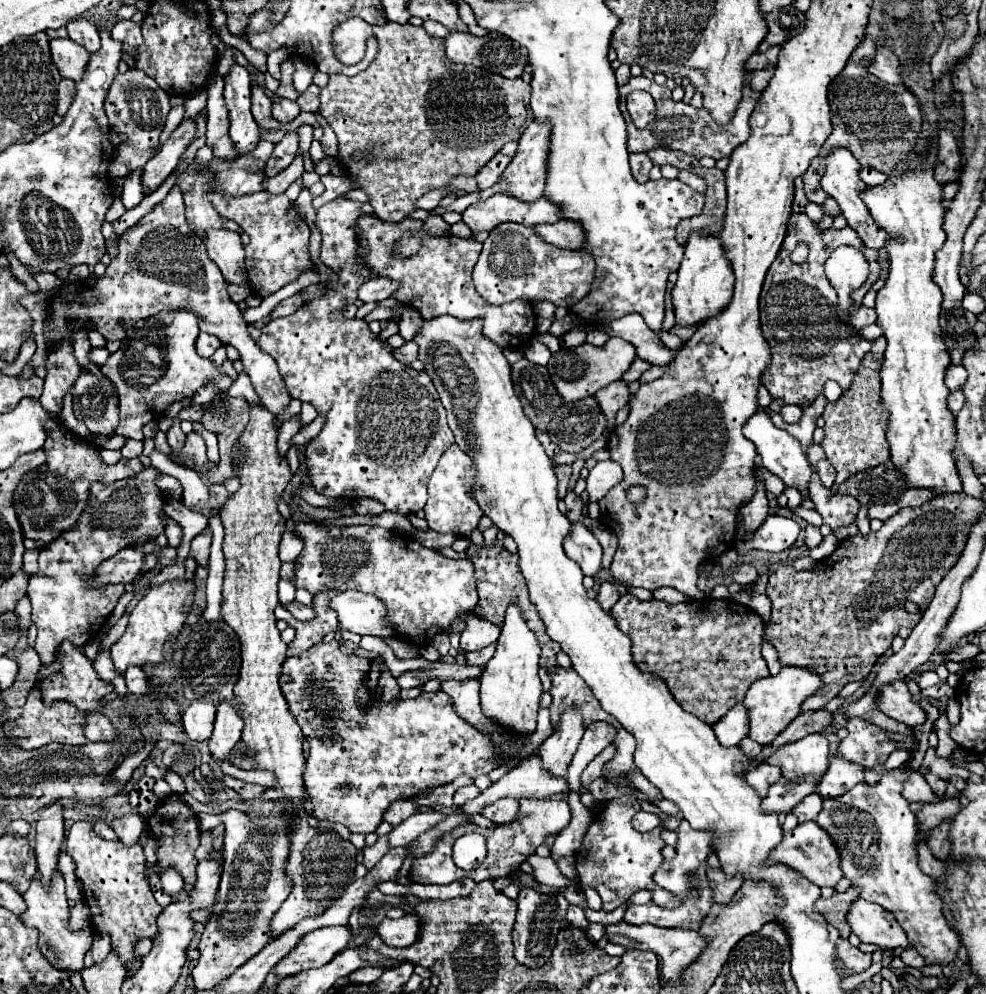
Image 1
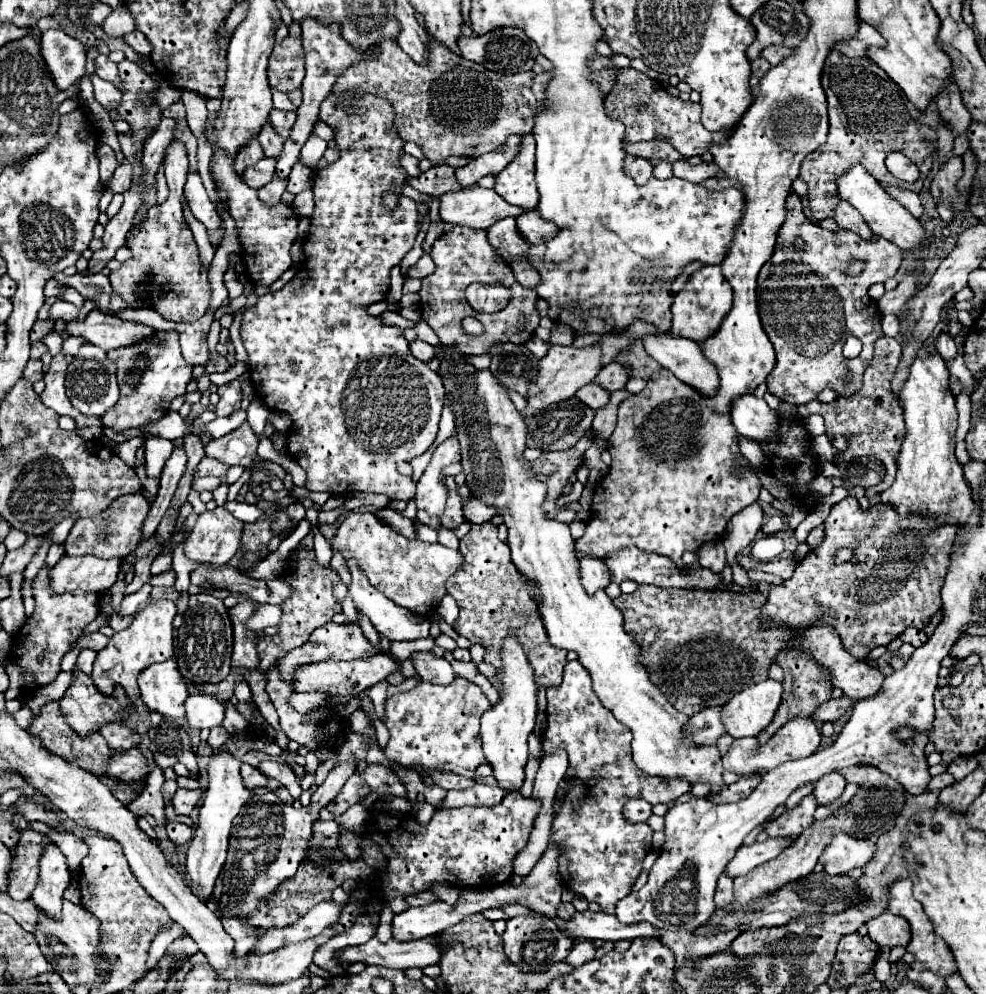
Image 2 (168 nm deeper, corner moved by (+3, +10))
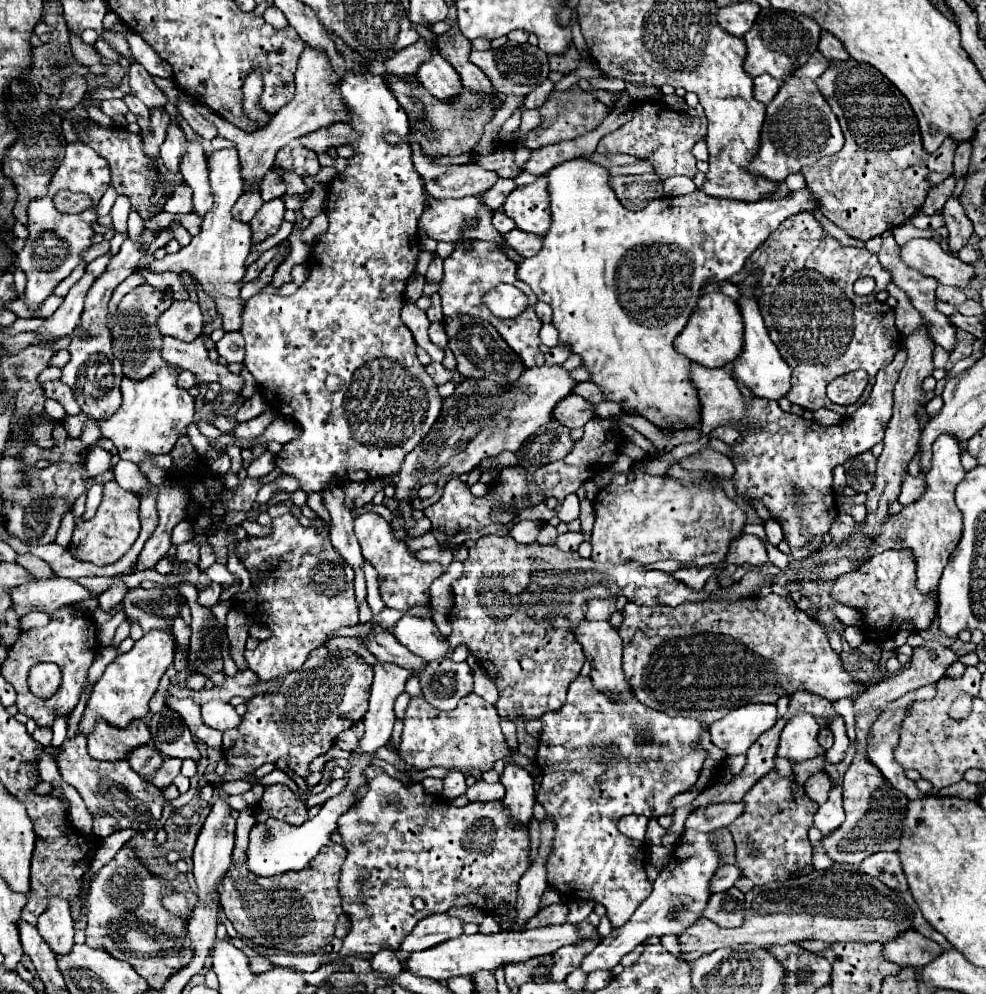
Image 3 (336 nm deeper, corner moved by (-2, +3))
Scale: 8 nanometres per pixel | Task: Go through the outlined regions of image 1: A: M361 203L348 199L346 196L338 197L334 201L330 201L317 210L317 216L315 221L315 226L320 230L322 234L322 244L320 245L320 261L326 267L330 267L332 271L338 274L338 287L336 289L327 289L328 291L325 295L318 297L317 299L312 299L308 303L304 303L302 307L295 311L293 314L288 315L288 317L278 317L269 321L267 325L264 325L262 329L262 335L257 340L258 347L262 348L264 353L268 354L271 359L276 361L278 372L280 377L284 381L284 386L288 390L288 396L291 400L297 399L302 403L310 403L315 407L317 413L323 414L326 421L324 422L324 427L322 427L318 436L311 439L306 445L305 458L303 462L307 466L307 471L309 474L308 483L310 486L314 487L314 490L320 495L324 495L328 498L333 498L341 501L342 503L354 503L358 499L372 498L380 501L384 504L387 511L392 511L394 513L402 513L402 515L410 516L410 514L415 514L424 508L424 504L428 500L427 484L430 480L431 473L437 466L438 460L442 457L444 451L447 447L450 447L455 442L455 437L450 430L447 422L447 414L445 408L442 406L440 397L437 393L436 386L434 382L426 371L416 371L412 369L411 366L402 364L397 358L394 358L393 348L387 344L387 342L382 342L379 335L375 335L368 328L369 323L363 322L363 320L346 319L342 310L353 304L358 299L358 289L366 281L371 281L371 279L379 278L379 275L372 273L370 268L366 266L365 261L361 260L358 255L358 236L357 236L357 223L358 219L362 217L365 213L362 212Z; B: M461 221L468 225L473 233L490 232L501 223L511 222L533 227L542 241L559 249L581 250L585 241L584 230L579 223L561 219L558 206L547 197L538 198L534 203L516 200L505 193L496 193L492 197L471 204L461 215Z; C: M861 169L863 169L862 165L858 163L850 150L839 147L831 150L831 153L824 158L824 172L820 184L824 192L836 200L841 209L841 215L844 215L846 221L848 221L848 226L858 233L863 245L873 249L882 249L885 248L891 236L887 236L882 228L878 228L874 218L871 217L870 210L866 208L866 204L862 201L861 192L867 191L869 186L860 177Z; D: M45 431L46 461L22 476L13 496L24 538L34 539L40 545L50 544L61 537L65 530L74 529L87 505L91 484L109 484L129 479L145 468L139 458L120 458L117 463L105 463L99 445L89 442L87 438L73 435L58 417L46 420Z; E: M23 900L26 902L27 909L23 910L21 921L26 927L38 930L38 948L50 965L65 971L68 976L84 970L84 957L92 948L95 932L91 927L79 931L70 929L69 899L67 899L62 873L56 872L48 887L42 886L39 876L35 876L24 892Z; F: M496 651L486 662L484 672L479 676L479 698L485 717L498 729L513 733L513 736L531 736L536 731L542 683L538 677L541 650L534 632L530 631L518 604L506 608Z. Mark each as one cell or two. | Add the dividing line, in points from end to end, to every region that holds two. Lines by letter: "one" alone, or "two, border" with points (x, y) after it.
A: one
B: two, border (560, 219), (554, 222), (540, 223), (533, 227)
C: one
D: one
E: one
F: one

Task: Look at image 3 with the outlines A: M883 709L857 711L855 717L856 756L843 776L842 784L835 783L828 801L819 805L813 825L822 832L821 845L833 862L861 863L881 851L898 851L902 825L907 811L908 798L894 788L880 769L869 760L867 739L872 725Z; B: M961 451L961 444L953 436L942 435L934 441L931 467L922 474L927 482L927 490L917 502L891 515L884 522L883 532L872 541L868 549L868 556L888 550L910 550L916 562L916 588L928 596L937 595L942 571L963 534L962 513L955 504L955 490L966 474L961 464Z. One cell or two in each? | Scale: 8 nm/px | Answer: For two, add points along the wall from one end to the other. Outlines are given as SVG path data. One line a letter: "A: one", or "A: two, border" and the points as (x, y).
A: two, border (841, 784), (844, 819), (837, 829), (823, 837)
B: one

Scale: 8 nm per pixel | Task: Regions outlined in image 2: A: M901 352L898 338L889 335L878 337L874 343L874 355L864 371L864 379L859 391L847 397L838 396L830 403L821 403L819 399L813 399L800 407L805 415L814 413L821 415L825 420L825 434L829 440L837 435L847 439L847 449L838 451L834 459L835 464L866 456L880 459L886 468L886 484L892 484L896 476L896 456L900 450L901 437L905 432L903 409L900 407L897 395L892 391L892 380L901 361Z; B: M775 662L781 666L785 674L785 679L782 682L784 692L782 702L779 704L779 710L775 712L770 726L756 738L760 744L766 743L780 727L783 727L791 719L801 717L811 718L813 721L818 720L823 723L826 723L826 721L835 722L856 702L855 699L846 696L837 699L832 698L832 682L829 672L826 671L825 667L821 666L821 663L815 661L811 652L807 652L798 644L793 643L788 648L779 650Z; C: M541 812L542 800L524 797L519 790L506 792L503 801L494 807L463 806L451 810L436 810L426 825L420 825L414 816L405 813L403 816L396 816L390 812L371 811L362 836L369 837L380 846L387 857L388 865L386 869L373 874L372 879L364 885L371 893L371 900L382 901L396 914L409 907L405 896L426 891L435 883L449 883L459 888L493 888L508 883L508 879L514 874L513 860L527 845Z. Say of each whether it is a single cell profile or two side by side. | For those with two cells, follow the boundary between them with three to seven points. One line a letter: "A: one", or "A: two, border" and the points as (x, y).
A: one
B: two, border (832, 698), (822, 702), (811, 713), (810, 717)
C: one

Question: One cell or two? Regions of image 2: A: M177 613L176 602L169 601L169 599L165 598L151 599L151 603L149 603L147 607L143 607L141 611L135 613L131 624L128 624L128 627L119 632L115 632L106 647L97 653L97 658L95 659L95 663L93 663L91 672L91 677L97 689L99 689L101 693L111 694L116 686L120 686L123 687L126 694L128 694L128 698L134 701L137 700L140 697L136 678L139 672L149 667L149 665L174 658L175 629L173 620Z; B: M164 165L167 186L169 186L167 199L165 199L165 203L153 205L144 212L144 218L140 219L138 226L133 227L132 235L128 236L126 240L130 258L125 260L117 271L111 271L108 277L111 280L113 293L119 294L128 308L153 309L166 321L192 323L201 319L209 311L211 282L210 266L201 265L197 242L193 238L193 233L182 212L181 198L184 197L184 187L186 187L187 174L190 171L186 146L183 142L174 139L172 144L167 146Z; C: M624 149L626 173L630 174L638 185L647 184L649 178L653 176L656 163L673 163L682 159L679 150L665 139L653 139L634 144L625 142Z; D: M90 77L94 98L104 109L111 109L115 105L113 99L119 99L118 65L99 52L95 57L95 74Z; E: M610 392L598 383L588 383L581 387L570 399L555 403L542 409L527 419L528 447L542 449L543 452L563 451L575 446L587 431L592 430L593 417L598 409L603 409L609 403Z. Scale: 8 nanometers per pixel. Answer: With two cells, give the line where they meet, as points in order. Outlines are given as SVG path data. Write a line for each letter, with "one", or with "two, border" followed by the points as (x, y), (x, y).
A: one
B: one
C: two, border (626, 154), (643, 156), (654, 165)
D: two, border (95, 74), (105, 78), (117, 88)
E: two, border (573, 396), (585, 402), (595, 411)

